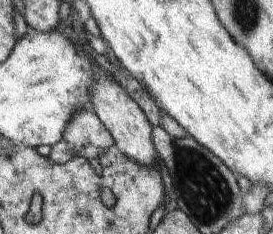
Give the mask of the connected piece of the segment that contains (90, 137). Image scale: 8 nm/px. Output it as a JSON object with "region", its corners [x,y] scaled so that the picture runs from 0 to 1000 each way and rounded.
{"region":[[[293,462],[256,496],[227,573],[227,603],[249,607],[271,632],[275,671],[304,671],[308,632],[322,620],[359,632],[370,654],[421,615],[359,496],[341,470],[315,462]]]}

